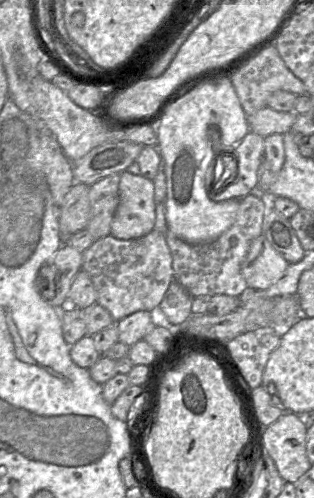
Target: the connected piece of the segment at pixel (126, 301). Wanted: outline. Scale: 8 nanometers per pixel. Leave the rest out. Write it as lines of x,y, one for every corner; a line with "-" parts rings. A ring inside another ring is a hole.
152,230
149,234
137,238
121,240
112,235
104,236
82,252
82,270
90,276
97,293
97,304
105,308
115,322
137,312
157,312
165,292
174,280
172,256
165,234

